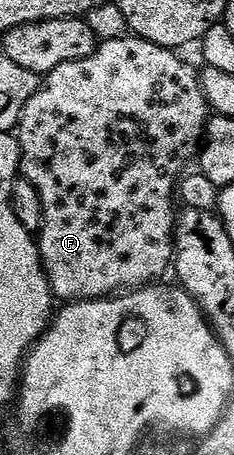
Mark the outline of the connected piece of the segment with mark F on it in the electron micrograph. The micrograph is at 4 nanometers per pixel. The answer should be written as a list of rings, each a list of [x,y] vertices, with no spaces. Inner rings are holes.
[[[127,36],[128,38],[112,38],[109,42],[101,41],[96,47],[96,51],[90,56],[86,56],[86,60],[74,60],[70,64],[62,64],[58,68],[51,70],[48,75],[43,79],[42,85],[38,92],[34,92],[34,96],[30,96],[30,100],[26,104],[26,108],[22,108],[22,116],[20,117],[20,125],[18,127],[18,137],[20,140],[20,174],[23,181],[29,182],[30,185],[38,192],[40,202],[44,205],[44,218],[40,225],[40,233],[38,235],[38,245],[40,248],[40,263],[44,265],[44,275],[48,277],[48,283],[52,289],[53,295],[57,299],[61,298],[61,303],[67,304],[70,302],[85,302],[91,298],[111,298],[121,292],[129,290],[138,290],[141,286],[147,286],[155,283],[164,273],[169,273],[170,267],[174,262],[173,251],[173,227],[177,222],[177,215],[172,214],[172,198],[174,202],[174,191],[178,186],[178,179],[181,177],[180,169],[187,164],[188,161],[197,157],[198,151],[201,149],[204,140],[204,131],[208,125],[210,111],[204,93],[200,88],[200,76],[197,67],[192,67],[190,63],[183,62],[179,58],[175,49],[167,46],[159,46],[153,42],[147,42],[144,38],[137,38],[135,36]]]

